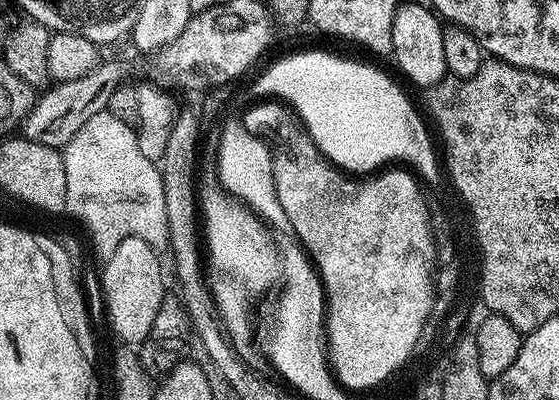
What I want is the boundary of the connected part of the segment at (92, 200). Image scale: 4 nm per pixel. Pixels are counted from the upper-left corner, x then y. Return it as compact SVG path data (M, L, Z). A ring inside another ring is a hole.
M121 133L117 142L80 142L76 135L62 150L66 164L66 210L92 233L92 246L106 260L114 256L114 248L127 238L141 238L157 252L168 250L166 196L157 163L146 160L138 149L135 133Z

